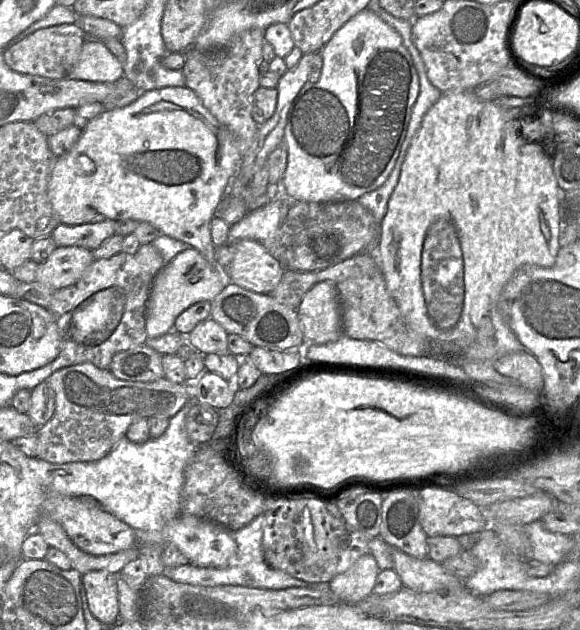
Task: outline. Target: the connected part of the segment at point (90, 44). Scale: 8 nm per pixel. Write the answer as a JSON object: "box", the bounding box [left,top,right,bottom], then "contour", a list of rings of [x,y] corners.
{"box":[66,38,123,82],"contour":[[[88,38],[82,45],[75,68],[66,78],[92,82],[115,82],[123,77],[123,63],[103,41]]]}

